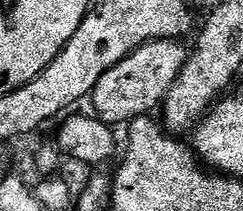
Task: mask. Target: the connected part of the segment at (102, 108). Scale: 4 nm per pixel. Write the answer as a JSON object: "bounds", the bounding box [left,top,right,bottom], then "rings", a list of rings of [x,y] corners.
{"bounds":[90,38,190,124],"rings":[[[158,38],[147,42],[144,46],[126,56],[110,72],[98,80],[90,95],[90,103],[94,109],[95,117],[101,122],[109,124],[127,124],[135,118],[142,118],[153,113],[152,109],[159,107],[164,97],[170,92],[174,80],[182,72],[184,61],[188,59],[190,50],[183,41],[175,38]]]}

